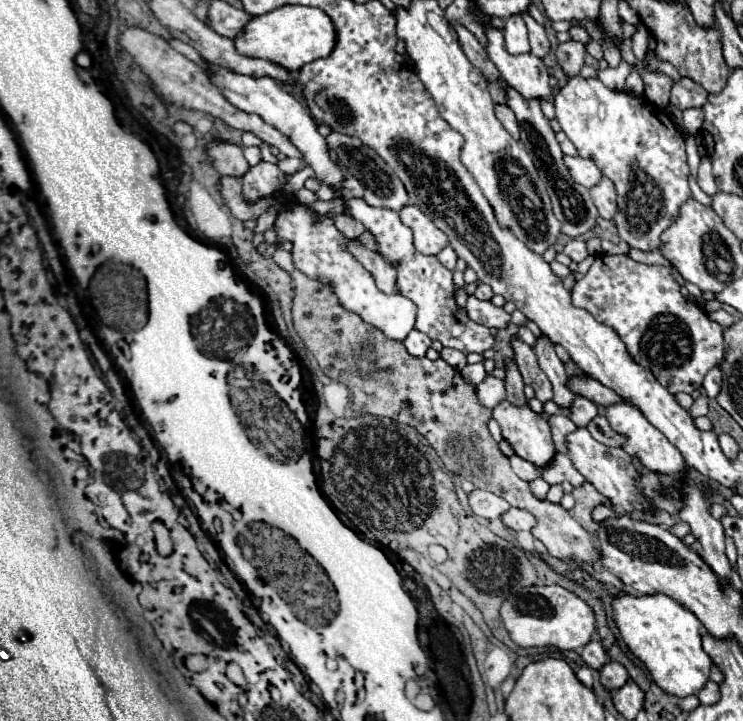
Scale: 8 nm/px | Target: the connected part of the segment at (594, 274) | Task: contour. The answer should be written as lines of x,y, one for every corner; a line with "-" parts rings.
596,255
588,273
576,281
572,303
586,309
598,323
612,327
632,359
650,369
670,393
700,389
708,371
722,361
724,327
686,299
670,269
662,265
644,265
628,255

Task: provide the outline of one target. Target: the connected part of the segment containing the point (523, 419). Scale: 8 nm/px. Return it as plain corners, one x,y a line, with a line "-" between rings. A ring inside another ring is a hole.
508,401
498,403
492,415
502,429
502,437
512,445
518,457
536,467
548,467
552,463
556,447
546,419
540,419
530,407
516,407

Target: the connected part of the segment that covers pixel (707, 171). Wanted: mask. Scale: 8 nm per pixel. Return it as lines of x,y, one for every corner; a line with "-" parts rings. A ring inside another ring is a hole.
706,155
702,157
700,167
698,167
698,185
708,195
714,195
718,191
716,183
714,183
714,175
712,175
712,163
710,163
710,159

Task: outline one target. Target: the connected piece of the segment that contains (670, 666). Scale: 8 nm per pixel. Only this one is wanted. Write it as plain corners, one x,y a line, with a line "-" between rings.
656,593
648,597
624,595
614,599
614,617
616,625
628,645
628,649
648,667
654,683
668,695
688,697
698,695
700,687
710,679
712,659
702,649
704,625
700,619
676,603
674,599

